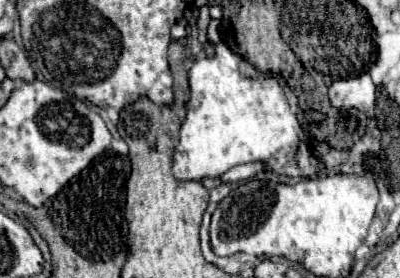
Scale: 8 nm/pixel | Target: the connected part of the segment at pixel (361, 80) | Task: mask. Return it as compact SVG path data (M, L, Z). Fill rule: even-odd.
M368 71L356 77L335 80L329 87L331 105L338 110L358 109L370 120L375 119L376 87Z

